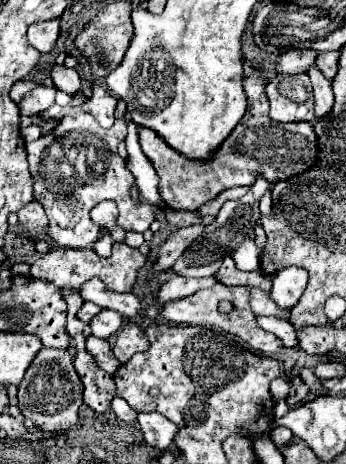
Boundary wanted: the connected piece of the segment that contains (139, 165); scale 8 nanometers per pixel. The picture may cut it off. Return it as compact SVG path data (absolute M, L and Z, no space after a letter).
M132 121L127 123L128 136L126 136L126 148L128 148L128 170L136 178L136 186L146 202L150 202L156 208L164 208L164 200L158 192L158 174L152 166L152 162L146 158L146 154L140 148L138 142L138 126Z

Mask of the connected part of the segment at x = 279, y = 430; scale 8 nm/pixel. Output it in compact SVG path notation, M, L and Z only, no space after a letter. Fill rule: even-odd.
M278 426L271 432L271 438L278 448L286 446L291 441L292 437L292 432L284 426Z

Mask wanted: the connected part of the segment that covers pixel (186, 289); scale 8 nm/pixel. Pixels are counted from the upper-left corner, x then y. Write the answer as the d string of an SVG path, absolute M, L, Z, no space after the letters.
M176 276L168 282L162 284L162 288L156 294L158 306L164 306L166 302L180 300L184 296L192 296L192 292L198 292L202 288L210 288L216 282L216 278L186 278L186 276Z

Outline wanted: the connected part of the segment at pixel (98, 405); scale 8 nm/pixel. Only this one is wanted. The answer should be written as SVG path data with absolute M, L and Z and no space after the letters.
M68 290L64 292L64 296L68 302L68 334L76 344L74 368L84 384L84 404L88 404L94 412L106 412L116 394L114 376L98 368L98 364L92 360L92 354L86 350L86 336L82 334L84 324L76 318L76 312L84 300Z

